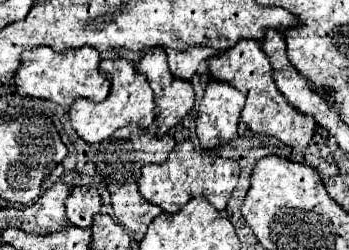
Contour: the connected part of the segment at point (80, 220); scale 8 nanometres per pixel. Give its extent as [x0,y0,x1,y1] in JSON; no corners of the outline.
[65,186,101,228]

